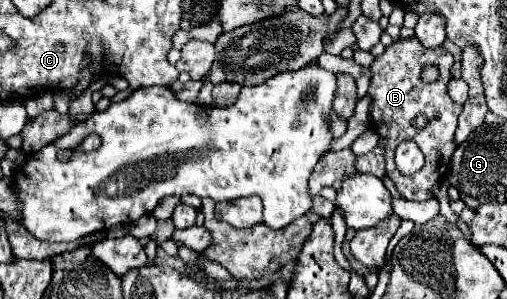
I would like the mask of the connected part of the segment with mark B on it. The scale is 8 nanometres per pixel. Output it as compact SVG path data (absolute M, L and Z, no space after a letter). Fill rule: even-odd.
M415 37L395 41L391 47L385 49L383 55L375 57L375 61L371 63L373 79L367 91L367 95L371 97L371 111L369 111L371 125L369 127L379 133L379 147L385 149L389 179L393 181L397 191L405 199L411 199L411 201L427 201L431 197L431 187L447 173L449 159L457 147L453 141L453 133L457 127L457 119L461 115L461 105L457 105L447 95L447 83L451 79L451 73L449 73L451 65L453 65L451 53L447 53L443 47L423 49L423 45ZM427 65L435 65L441 71L441 79L437 79L435 83L423 83L419 79L419 73ZM419 113L425 115L427 119L427 125L423 129L417 129L413 125ZM401 141L415 141L425 155L425 165L421 167L421 171L417 171L411 177L405 177L395 169L393 153Z

